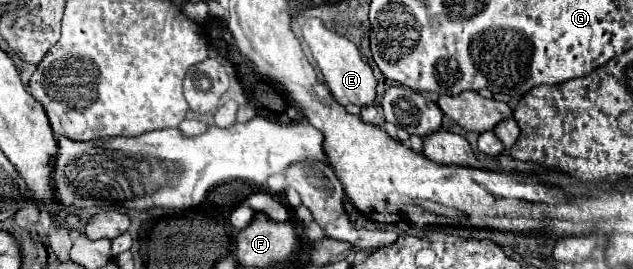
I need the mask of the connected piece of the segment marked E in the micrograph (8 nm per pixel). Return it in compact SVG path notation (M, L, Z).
M309 18L303 24L303 38L311 48L311 54L313 54L315 62L317 62L317 66L319 66L323 78L325 78L325 84L329 86L329 90L333 92L335 100L341 106L347 106L347 104L371 106L373 104L375 86L377 86L377 82L373 78L373 70L369 68L369 64L365 64L361 60L357 46L349 38L327 30L325 24L319 18Z

